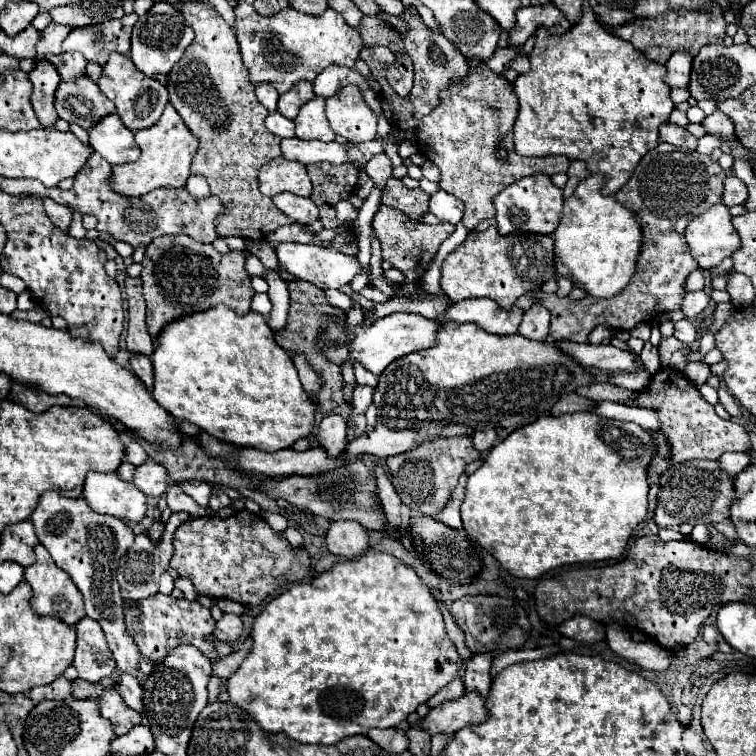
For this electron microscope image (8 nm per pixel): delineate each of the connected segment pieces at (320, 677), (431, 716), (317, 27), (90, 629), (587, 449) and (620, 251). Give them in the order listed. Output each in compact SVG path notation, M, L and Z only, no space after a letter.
M368 549L366 553L362 553L356 559L336 563L332 569L320 573L320 577L312 579L310 583L290 585L288 591L284 591L282 595L272 599L262 609L262 613L254 619L252 639L254 639L252 651L242 661L240 669L228 679L230 701L234 705L238 705L240 709L244 709L246 713L250 713L264 731L270 731L270 733L282 731L298 743L314 743L314 745L336 745L344 737L366 735L366 731L370 731L374 727L376 729L396 727L398 723L406 721L406 717L410 713L414 713L418 705L426 703L432 695L436 695L442 687L446 687L452 679L456 679L460 675L460 665L462 665L462 657L458 655L454 641L448 637L448 633L444 629L444 619L438 609L438 601L430 593L430 587L416 575L416 571L410 565L396 559L394 555L380 553L374 549Z
M464 693L460 699L446 701L430 709L420 725L430 735L456 733L472 723L486 721L486 715L488 711L484 709L484 699L478 693Z
M240 1L234 7L234 15L234 31L240 43L244 65L250 73L250 81L254 85L270 83L280 95L302 79L314 81L316 75L328 65L346 65L352 69L364 47L360 33L352 29L334 9L326 9L324 15L312 17L288 7L272 17L262 17L252 5Z
M82 617L76 623L76 635L78 647L74 667L78 669L80 679L94 683L110 677L116 671L116 665L106 645L106 637L102 635L102 627L98 627L98 623L94 623L90 617Z
M592 411L540 417L496 443L480 469L468 477L460 507L464 529L512 577L536 579L560 565L618 559L630 533L648 513L646 479L652 455L654 437L636 423L606 419Z
M590 175L578 183L574 195L564 201L564 213L552 239L556 273L572 279L576 287L596 299L610 299L612 295L618 295L634 275L642 245L642 231L628 209L618 205L616 199L600 193L602 185L602 175Z

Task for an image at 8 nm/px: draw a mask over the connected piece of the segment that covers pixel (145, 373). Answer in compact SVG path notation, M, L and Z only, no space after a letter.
M132 355L132 357L130 357L130 365L132 365L134 375L138 375L138 379L142 379L148 389L152 389L154 371L152 371L152 361L150 361L150 357L146 357L146 355Z

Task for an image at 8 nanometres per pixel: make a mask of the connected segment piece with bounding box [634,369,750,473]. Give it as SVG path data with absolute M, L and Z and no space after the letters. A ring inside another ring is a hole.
M660 369L648 385L646 391L642 391L636 399L634 405L640 407L652 407L660 415L660 429L652 431L654 437L662 433L670 441L670 455L668 459L660 459L658 455L654 457L650 471L662 473L666 471L672 463L688 461L688 459L718 459L722 453L728 451L750 451L750 439L748 433L744 431L742 425L724 421L716 415L714 407L706 403L698 389L676 369Z

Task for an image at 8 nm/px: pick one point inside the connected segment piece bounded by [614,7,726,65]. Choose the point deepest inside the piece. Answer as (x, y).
(658, 38)

